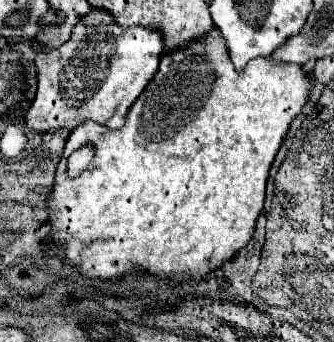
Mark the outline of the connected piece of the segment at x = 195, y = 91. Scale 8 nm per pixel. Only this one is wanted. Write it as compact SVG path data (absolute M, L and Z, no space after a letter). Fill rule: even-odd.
M212 31L212 35L204 37L202 41L196 41L194 45L190 43L184 49L178 49L174 53L168 53L162 57L160 61L160 69L154 75L154 79L146 85L146 89L140 93L140 97L136 99L136 103L130 107L128 111L128 119L126 125L122 129L108 129L102 127L98 123L86 121L84 125L80 125L78 129L74 129L66 141L62 159L56 167L56 177L54 177L54 189L52 193L46 197L46 207L50 209L46 225L50 225L50 233L46 235L46 241L56 243L64 249L64 261L68 265L72 265L80 275L90 277L90 279L100 279L100 281L120 281L126 275L138 273L138 271L146 271L150 275L156 275L160 279L168 279L170 283L178 285L186 279L196 279L202 281L210 271L222 267L228 259L232 259L240 249L244 249L248 245L248 241L254 235L254 227L256 227L256 219L262 211L264 205L264 191L266 191L266 179L268 179L268 171L270 165L286 137L286 131L292 123L292 119L302 111L308 95L312 89L312 81L310 77L302 71L302 67L298 65L286 65L286 63L270 63L268 57L262 59L254 59L250 61L244 71L236 71L230 63L228 57L228 49L224 43L224 37L220 35L220 31ZM84 145L92 145L94 147L94 159L90 161L88 169L82 171L80 177L70 179L66 177L66 159L78 151Z

